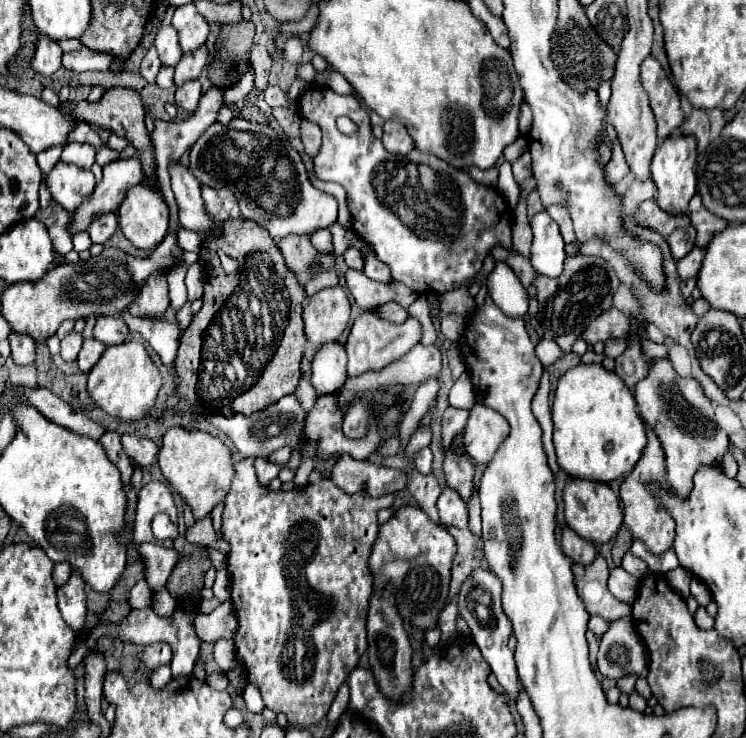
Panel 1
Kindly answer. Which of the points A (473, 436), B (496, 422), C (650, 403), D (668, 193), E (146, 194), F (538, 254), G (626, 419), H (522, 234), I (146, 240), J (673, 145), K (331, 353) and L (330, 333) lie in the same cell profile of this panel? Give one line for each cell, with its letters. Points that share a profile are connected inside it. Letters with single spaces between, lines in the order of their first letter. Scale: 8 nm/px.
A B
C
D J
E I
F
G
H
K
L

